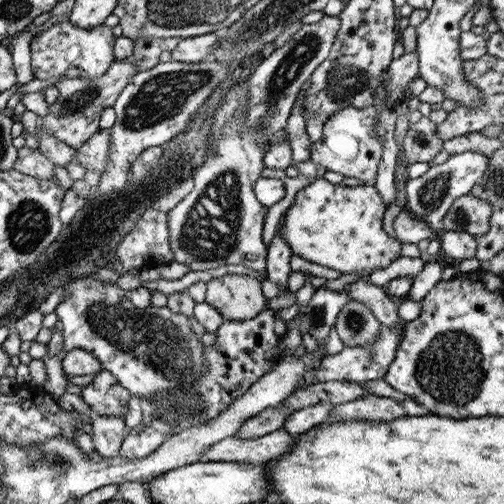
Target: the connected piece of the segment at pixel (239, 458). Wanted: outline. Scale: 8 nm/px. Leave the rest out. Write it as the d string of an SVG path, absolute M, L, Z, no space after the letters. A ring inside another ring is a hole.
M282 427L259 438L237 438L231 435L202 450L198 461L263 464L282 456L295 443L296 438Z

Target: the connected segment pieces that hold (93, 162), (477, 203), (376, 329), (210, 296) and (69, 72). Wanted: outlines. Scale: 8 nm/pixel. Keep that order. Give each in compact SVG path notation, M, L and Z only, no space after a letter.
M99 129L88 138L83 147L77 151L76 157L84 170L97 170L99 174L104 171L104 166L109 162L109 129Z
M469 193L455 197L440 220L441 230L454 230L470 235L482 235L489 228L492 208L483 197L473 197Z
M349 300L334 320L335 334L345 347L365 346L374 342L380 333L380 322L360 302Z
M225 274L209 278L206 282L204 301L218 310L225 321L244 321L265 309L267 300L262 296L260 283L248 275Z
M64 19L31 38L31 46L29 46L31 73L37 80L59 79L59 77L67 77L67 79L99 77L114 62L115 40L111 28L104 24L91 27L91 29L79 29L73 27L69 20Z

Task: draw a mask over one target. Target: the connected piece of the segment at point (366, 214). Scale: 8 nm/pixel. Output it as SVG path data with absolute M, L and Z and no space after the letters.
M315 179L313 183L303 187L294 195L293 202L285 210L282 221L278 223L278 234L287 243L295 256L309 260L313 264L338 270L341 274L363 272L363 277L371 271L385 268L394 258L399 256L401 242L392 239L381 228L381 218L386 208L373 184L345 186L330 184L325 179Z

